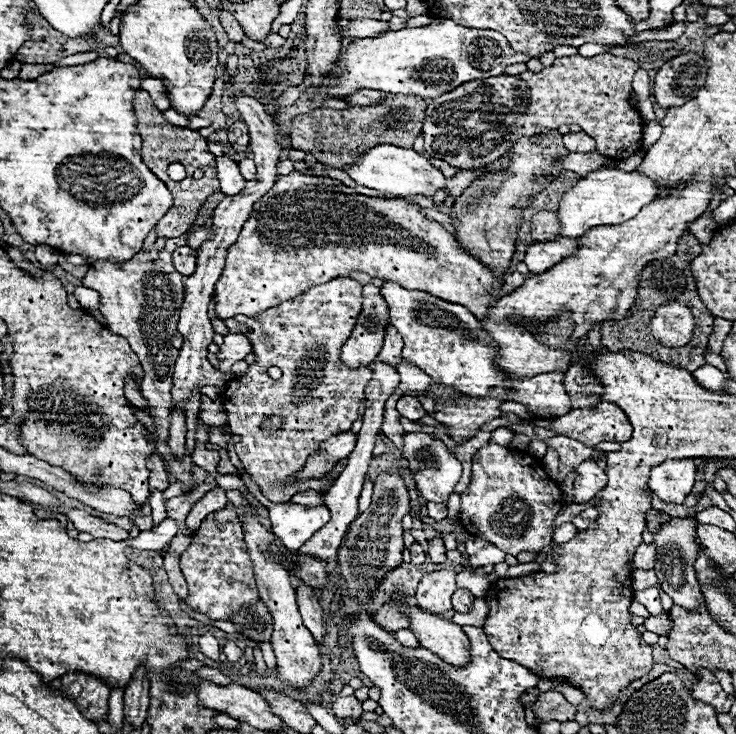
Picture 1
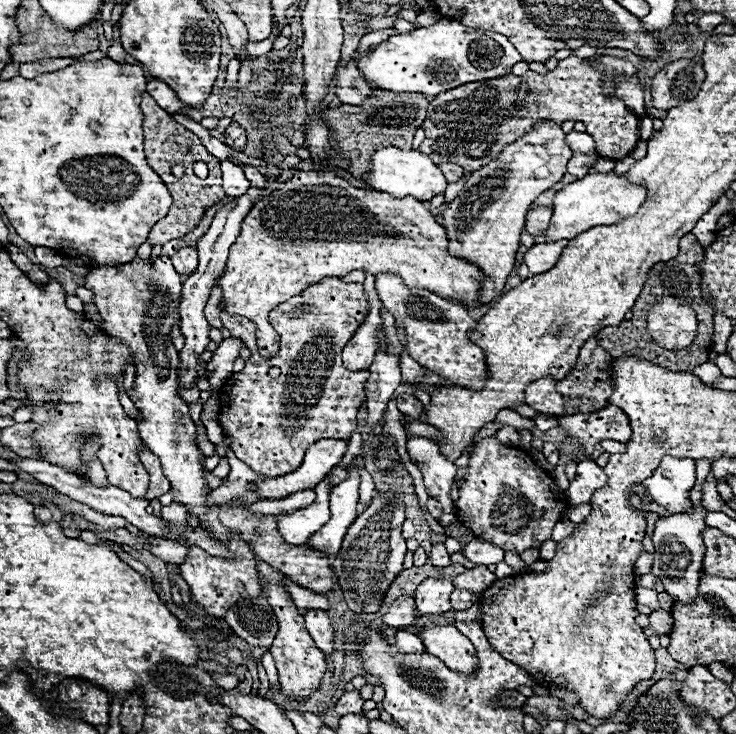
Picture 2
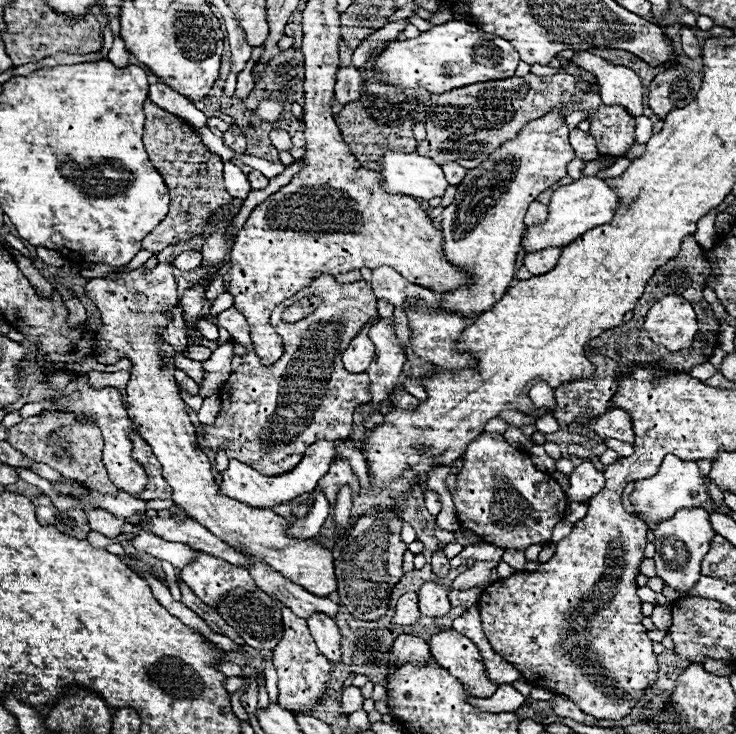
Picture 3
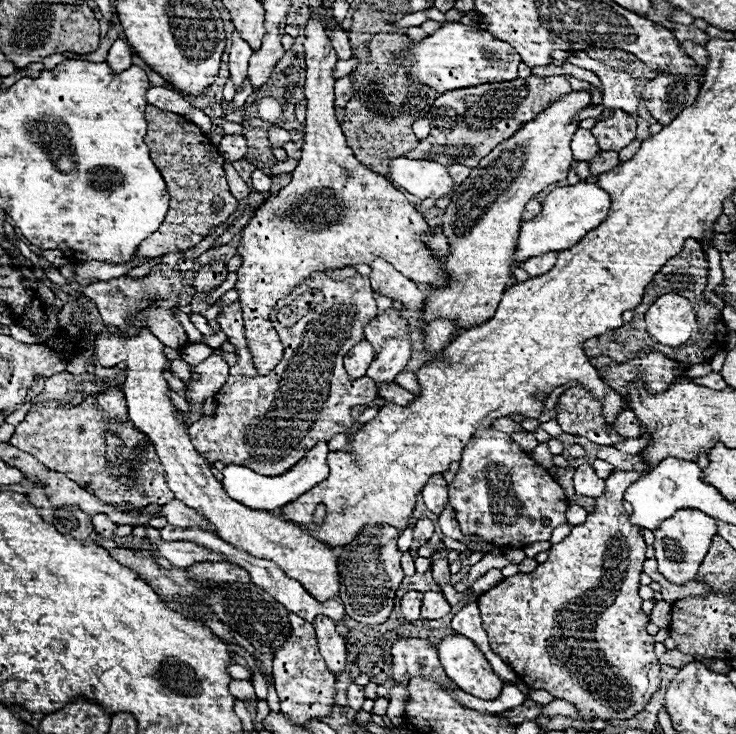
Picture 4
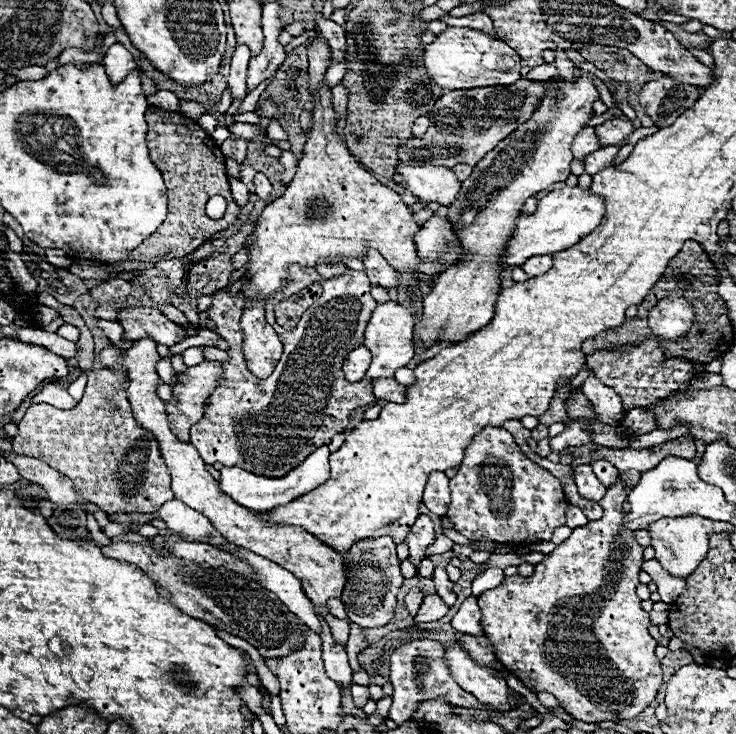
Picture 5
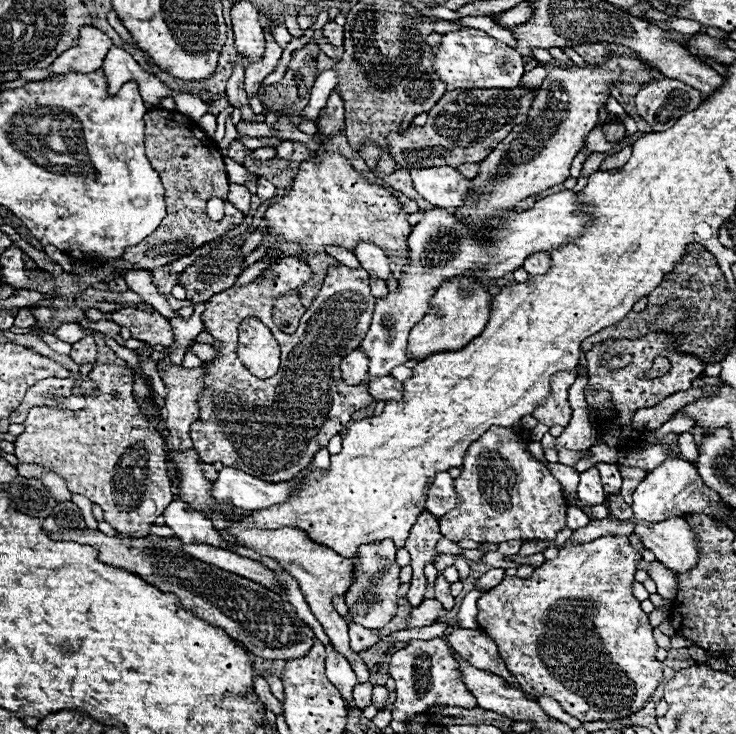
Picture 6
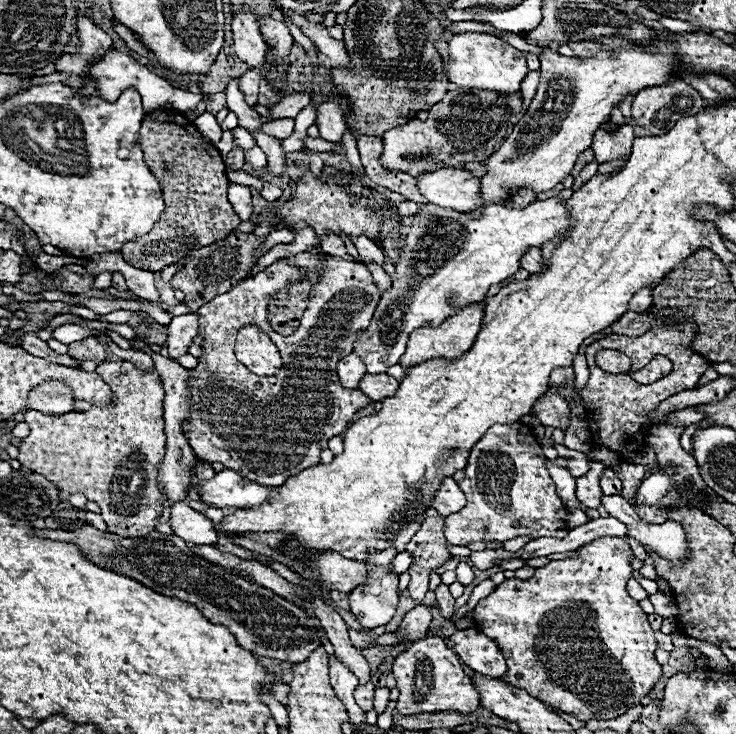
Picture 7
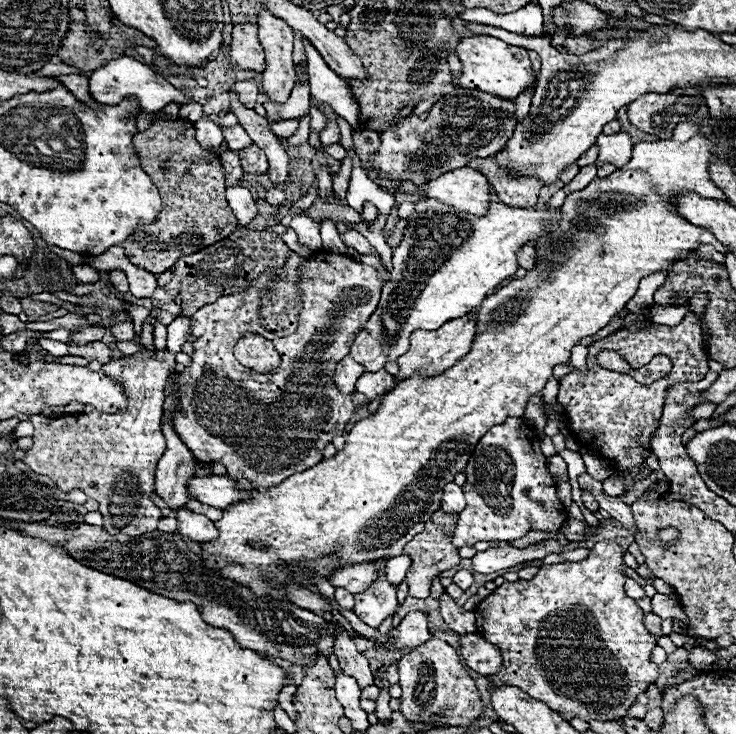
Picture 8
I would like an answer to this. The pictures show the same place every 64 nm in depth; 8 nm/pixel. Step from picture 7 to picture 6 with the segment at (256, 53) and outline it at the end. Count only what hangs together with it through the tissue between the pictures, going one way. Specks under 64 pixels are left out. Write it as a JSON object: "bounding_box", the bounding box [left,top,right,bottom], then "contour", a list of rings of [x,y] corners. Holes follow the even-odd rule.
{"bounding_box":[230,2,266,62],"contour":[[[238,2],[232,6],[230,14],[238,54],[244,54],[248,62],[258,62],[264,56],[266,46],[258,10],[250,2]]]}

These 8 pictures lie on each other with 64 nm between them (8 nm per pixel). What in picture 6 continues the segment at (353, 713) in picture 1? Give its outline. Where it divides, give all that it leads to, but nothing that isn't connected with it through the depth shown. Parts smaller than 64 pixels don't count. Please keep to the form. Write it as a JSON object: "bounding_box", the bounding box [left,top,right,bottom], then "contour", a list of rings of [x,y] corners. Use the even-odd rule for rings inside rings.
{"bounding_box":[354,682,374,710],"contour":[[[366,682],[366,684],[356,684],[354,686],[354,702],[360,710],[364,710],[366,706],[370,706],[370,698],[372,698],[372,688],[374,684]]]}

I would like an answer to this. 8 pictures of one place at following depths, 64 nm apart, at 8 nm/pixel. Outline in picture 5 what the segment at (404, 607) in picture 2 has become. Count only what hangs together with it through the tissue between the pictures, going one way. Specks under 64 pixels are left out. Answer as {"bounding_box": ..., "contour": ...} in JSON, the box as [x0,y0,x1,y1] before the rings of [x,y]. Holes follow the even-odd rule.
{"bounding_box":[406,588,424,616],"contour":[[[412,588],[412,590],[408,592],[408,596],[406,596],[406,608],[408,608],[408,612],[410,612],[412,616],[418,612],[418,608],[420,608],[420,604],[422,604],[422,598],[424,598],[424,594],[422,594],[420,588]]]}

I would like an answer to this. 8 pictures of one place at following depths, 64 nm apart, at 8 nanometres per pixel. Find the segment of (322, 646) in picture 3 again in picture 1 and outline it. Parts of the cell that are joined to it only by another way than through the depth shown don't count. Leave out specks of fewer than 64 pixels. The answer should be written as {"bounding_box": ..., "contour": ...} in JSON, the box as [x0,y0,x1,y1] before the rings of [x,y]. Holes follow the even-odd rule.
{"bounding_box":[296,580,326,642],"contour":[[[296,580],[296,598],[298,598],[304,626],[312,632],[316,642],[324,642],[324,638],[326,638],[326,628],[324,628],[324,620],[322,620],[324,612],[322,612],[322,606],[316,602],[312,588],[302,584],[300,580]]]}

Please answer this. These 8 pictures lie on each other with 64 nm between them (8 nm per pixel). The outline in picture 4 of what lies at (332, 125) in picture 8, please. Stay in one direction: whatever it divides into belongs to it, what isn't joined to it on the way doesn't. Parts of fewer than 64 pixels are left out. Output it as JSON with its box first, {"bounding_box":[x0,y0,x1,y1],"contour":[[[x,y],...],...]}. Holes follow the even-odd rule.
{"bounding_box":[334,76,354,108],"contour":[[[344,76],[340,80],[336,80],[336,86],[334,86],[334,94],[336,94],[336,108],[344,108],[346,102],[354,96],[354,90],[352,90],[352,80],[350,76]]]}

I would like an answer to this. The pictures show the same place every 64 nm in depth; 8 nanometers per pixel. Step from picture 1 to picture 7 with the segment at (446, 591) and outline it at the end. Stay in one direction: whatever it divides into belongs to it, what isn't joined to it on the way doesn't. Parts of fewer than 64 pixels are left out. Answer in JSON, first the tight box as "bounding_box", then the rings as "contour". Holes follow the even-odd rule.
{"bounding_box":[396,606,432,642],"contour":[[[416,606],[404,616],[404,620],[402,620],[400,628],[396,630],[396,634],[400,634],[404,642],[424,640],[428,636],[430,620],[432,620],[430,608],[428,606]]]}

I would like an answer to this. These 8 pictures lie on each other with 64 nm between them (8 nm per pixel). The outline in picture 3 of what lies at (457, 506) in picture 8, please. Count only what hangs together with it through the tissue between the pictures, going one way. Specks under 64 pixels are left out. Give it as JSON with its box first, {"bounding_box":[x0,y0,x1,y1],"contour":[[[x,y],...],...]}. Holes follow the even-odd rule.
{"bounding_box":[424,490,440,514],"contour":[[[424,490],[424,498],[426,498],[426,508],[428,508],[428,512],[430,514],[438,514],[440,512],[440,496],[436,494],[436,492],[432,492],[432,490]]]}

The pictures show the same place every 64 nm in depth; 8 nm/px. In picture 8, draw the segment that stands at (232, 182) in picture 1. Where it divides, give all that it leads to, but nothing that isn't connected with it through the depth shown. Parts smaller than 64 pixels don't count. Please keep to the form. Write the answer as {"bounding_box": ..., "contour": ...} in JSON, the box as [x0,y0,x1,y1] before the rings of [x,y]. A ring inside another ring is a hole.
{"bounding_box":[226,186,258,226],"contour":[[[242,186],[226,188],[226,198],[228,198],[228,204],[234,210],[234,216],[238,218],[240,226],[246,226],[256,218],[258,206],[256,206],[256,200],[252,198],[250,190],[246,190]]]}

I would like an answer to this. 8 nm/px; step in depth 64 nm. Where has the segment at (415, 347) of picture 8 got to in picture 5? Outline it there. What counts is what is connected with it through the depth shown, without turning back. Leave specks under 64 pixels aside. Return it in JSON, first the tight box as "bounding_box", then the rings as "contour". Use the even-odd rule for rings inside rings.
{"bounding_box":[414,72,600,348],"contour":[[[582,72],[580,76],[574,74],[572,80],[558,78],[552,82],[546,90],[546,96],[540,100],[538,108],[534,110],[534,116],[520,124],[506,140],[502,140],[494,150],[490,150],[476,166],[468,180],[462,182],[462,196],[458,196],[458,204],[450,206],[448,220],[454,224],[460,244],[464,248],[464,260],[460,260],[456,266],[442,272],[430,290],[430,294],[424,298],[424,314],[422,320],[414,326],[414,342],[422,344],[424,348],[430,348],[434,344],[458,344],[466,340],[470,334],[478,332],[482,326],[486,326],[492,320],[494,304],[500,292],[500,258],[506,248],[508,236],[514,232],[514,220],[520,214],[520,208],[528,196],[538,194],[540,190],[548,188],[550,184],[564,182],[570,176],[570,162],[572,162],[572,142],[576,134],[588,124],[588,120],[594,116],[592,104],[600,100],[598,90],[594,86],[594,74]]]}

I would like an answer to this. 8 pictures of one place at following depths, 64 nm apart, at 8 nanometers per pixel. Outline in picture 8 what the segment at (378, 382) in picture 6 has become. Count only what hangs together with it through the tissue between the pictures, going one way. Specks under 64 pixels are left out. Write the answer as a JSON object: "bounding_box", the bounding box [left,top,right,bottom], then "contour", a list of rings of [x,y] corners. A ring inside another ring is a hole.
{"bounding_box":[356,370,396,400],"contour":[[[380,370],[380,372],[364,372],[358,378],[358,382],[356,382],[356,392],[364,394],[368,400],[372,400],[376,396],[384,396],[394,386],[396,386],[394,384],[394,376],[388,374],[386,370]]]}

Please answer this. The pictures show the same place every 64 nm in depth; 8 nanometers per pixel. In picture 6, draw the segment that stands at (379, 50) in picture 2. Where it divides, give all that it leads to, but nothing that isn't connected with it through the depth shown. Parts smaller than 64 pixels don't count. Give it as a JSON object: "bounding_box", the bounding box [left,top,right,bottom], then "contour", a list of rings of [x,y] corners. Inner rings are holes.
{"bounding_box":[434,28,524,88],"contour":[[[476,28],[448,32],[442,46],[434,48],[434,66],[440,80],[452,88],[516,88],[524,76],[524,58],[504,42]]]}

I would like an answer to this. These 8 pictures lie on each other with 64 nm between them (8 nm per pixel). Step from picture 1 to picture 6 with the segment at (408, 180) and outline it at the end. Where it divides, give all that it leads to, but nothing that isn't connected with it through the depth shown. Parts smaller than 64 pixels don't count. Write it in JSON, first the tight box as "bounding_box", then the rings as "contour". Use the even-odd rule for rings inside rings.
{"bounding_box":[410,166,472,208],"contour":[[[440,166],[440,168],[422,168],[410,170],[416,192],[438,208],[460,208],[468,192],[472,190],[472,182],[464,178],[456,168]]]}

